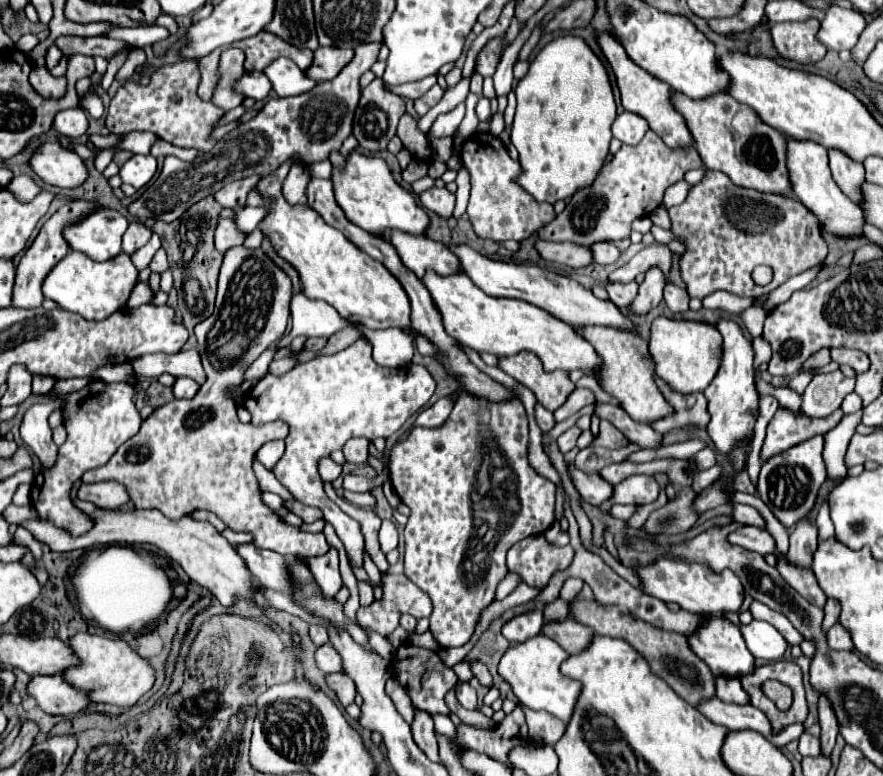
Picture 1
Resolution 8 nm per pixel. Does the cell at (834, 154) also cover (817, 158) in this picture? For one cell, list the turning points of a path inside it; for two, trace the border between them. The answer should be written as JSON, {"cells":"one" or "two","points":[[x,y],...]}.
{"cells":"two","points":[[828,150],[828,166],[831,168],[833,179],[838,182],[843,193],[853,200],[853,203],[860,205]]}

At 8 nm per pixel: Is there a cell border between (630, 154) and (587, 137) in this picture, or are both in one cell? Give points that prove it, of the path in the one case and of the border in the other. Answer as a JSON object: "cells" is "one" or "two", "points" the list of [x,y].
{"cells":"two","points":[[571,197],[575,193],[587,190],[595,184],[596,178],[598,178],[604,164],[606,164],[611,155]]}

